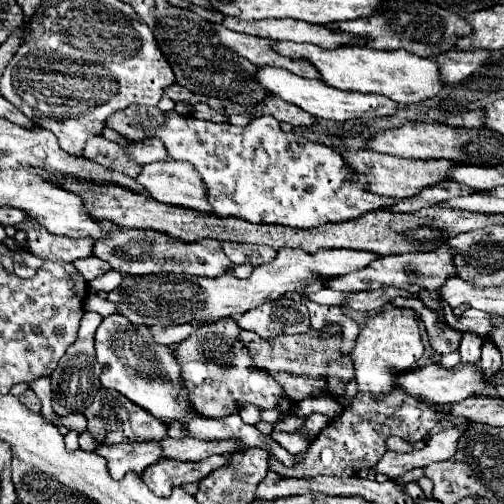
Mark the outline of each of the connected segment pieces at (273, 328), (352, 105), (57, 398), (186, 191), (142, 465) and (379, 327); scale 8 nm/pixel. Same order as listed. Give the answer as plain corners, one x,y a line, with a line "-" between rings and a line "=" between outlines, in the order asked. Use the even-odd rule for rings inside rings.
279,298
245,312
237,320
237,326
241,330
255,332
261,338
275,338
281,334
303,334
311,328
307,306
287,298
=
261,66
257,72
257,82
269,90
271,94
283,98
285,102
291,102
295,106
299,106
301,110
313,114
315,118
325,118
325,120
351,120
351,118
377,118
377,116
393,116
397,112
397,104
387,98
387,96
379,96
379,94
357,94
357,92
345,92
345,90
337,90
327,86
321,80
309,80
309,78
301,78
295,76
283,68
273,68
273,66
=
85,312
81,318
79,326
79,336
73,342
73,346
67,348
65,356
59,360
59,366
51,374
51,390
53,390
53,410
59,416
69,416
69,414
81,414
91,402
97,390
101,388
99,374
101,366
95,362
95,348
93,348
93,336
97,326
101,324
101,316
97,312
=
171,160
145,164
143,172
137,176
137,182
157,202
213,214
199,172
187,162
=
133,442
133,444
101,444
95,454
107,460
111,478
121,480
127,472
143,474
143,470
161,458
159,442
=
391,306
367,318
365,326
361,328
355,340
355,348
351,354
359,392
369,392
375,396
381,392
391,392
395,388
395,378
415,368
421,356
423,356
423,342
419,332
419,320
413,310

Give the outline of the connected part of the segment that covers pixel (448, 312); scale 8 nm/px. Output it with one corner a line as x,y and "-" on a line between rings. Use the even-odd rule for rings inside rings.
439,296
439,302
443,306
443,316
447,318
447,324
457,330
457,332
463,332
463,330
471,330
473,334
491,334
493,330
493,324
491,324
491,314
487,312
479,312
475,308
469,308
465,310
459,318
453,314
453,308
447,306
447,302

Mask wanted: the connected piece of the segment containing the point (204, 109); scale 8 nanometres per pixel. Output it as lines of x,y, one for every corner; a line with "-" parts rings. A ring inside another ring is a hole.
195,104
193,106
193,112
191,112
193,118
197,120
209,120
209,122
227,122
225,116
221,116
219,112
215,112
213,108
209,108
207,104

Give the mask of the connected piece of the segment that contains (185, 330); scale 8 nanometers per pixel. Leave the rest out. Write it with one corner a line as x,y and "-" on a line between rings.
201,322
181,324
181,326
153,326
153,338
159,344
171,346
171,344
177,344
177,342
183,342
185,338
189,338
199,324

